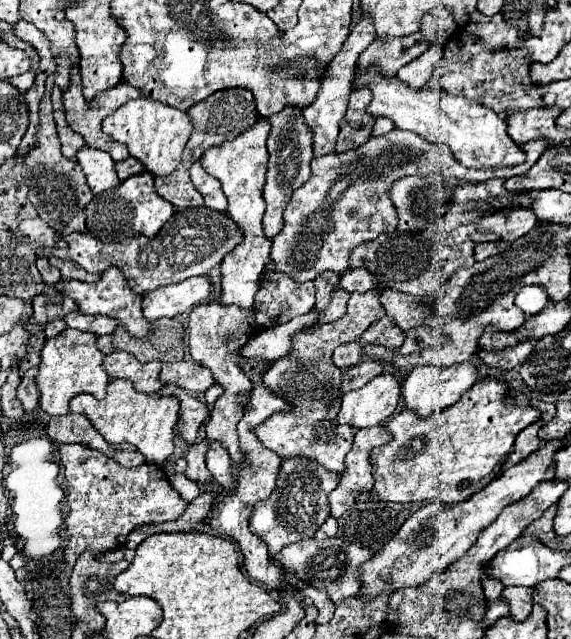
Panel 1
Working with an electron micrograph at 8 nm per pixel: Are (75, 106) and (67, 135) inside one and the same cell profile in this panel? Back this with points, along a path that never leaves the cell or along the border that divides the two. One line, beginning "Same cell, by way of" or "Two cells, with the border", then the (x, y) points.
Two cells, with the border (63, 91), (62, 100), (65, 108), (66, 122), (74, 132), (82, 135), (85, 145)

